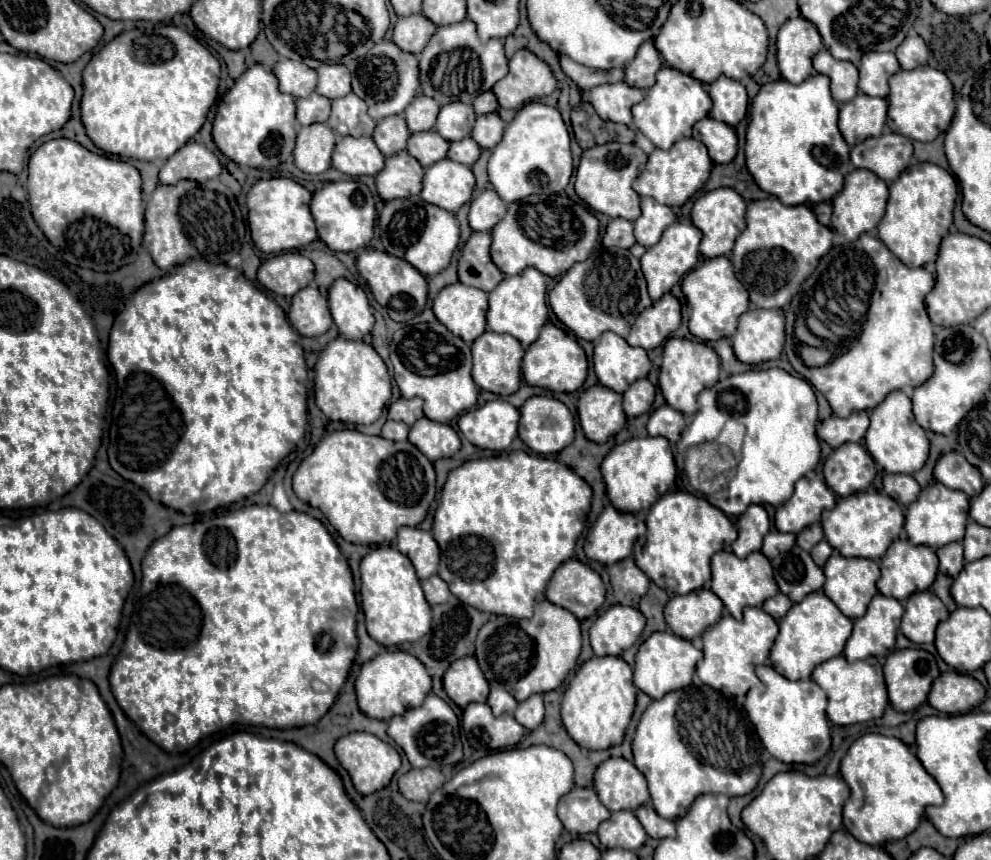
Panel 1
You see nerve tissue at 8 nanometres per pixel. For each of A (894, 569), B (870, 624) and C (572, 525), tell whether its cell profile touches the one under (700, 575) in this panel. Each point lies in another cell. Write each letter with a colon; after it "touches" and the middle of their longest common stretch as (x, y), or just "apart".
A: apart
B: apart
C: apart

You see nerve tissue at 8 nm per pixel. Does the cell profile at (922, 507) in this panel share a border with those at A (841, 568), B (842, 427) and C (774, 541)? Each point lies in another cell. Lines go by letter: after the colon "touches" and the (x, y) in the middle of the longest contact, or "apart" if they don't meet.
A: apart
B: apart
C: apart

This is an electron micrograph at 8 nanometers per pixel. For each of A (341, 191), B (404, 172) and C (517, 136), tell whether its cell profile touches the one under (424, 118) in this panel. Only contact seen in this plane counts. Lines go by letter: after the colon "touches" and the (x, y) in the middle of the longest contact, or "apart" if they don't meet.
A: apart
B: apart
C: apart

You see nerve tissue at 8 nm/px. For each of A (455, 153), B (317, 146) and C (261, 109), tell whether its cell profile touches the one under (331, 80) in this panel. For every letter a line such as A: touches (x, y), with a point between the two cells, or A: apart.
A: apart
B: apart
C: apart

